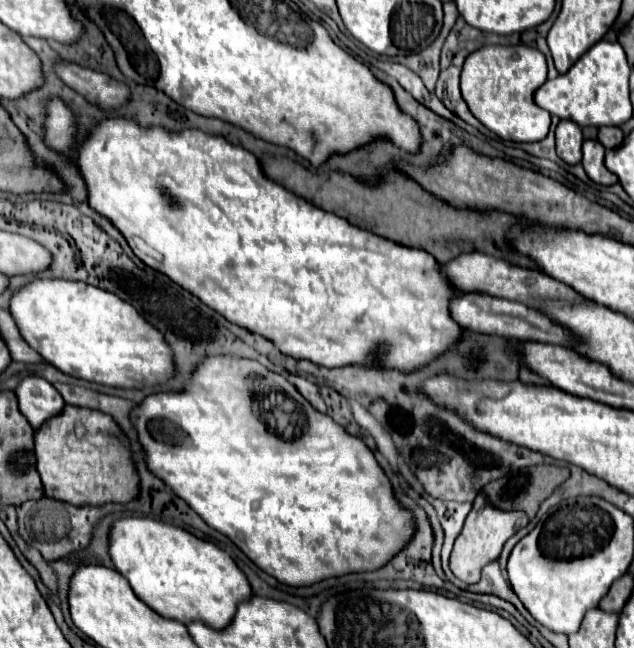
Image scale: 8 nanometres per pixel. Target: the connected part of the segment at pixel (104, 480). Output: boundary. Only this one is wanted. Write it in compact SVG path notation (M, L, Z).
M64 406L64 410L58 416L54 416L52 420L46 420L34 432L34 450L36 450L36 470L38 470L40 478L42 478L44 494L50 496L50 498L56 498L56 500L62 500L62 502L68 502L68 504L84 506L84 504L106 504L106 502L122 502L122 504L126 504L126 502L130 502L130 500L134 500L138 496L138 476L136 476L136 472L132 468L132 462L130 462L130 442L108 414L88 410L88 408L78 408L78 406Z

